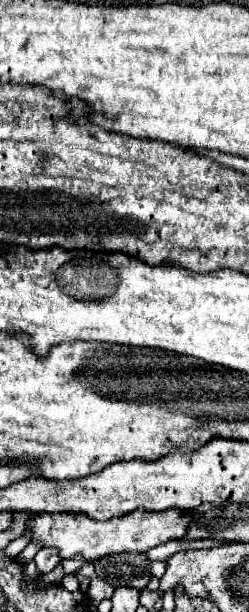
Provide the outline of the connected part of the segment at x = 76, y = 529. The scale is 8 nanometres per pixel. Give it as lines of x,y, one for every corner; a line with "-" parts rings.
138,509
122,517
112,517
108,521
90,519
86,513
30,513
26,519
26,529
30,531
30,541
38,541
44,547
56,547
60,559
72,559
80,555
84,561
94,563
106,555
116,555
124,551
144,553
150,547
166,543
170,539
182,539
186,535
186,511
166,509
166,511
148,511

